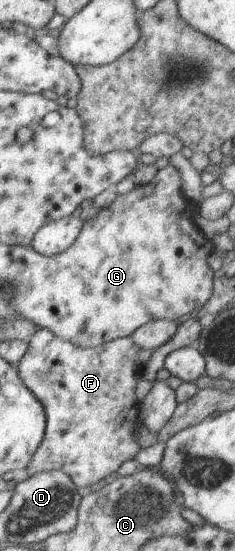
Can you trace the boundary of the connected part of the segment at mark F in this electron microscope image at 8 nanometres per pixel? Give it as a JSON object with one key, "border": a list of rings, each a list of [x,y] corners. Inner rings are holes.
{"border":[[[39,328],[31,337],[17,369],[21,382],[45,411],[46,429],[42,443],[26,468],[29,476],[60,470],[69,475],[75,485],[90,488],[104,477],[115,474],[118,467],[141,450],[134,439],[136,429],[142,424],[135,423],[138,401],[135,389],[141,369],[137,350],[129,336],[96,347],[77,346],[44,328]]]}

